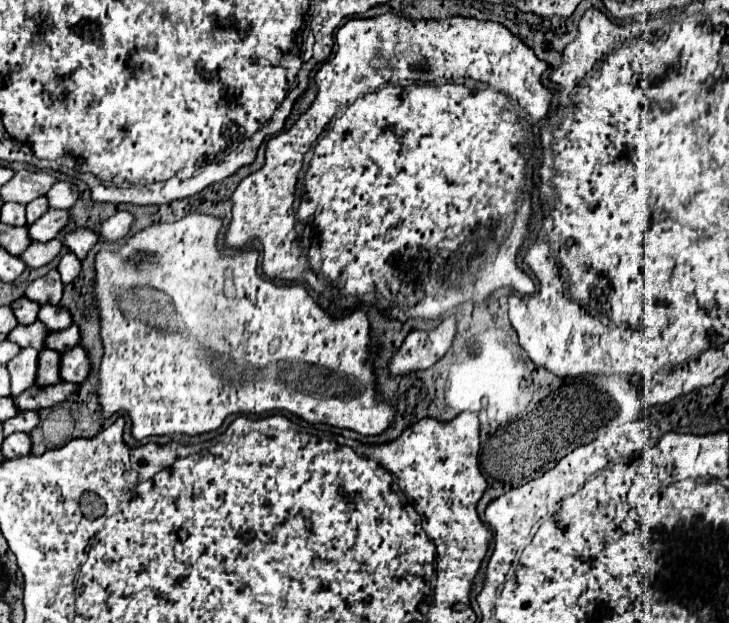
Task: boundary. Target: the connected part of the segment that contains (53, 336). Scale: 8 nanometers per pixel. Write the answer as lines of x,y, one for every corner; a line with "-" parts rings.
74,324
74,326
66,328
66,330
50,332
50,334
48,334
48,344
46,344
46,348
58,350
58,352
68,352
68,350
72,350
74,346
78,346
80,340
82,340
80,328

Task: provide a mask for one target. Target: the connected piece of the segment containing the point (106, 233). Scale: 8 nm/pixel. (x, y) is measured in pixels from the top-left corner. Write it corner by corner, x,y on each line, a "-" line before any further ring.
116,212
112,218
108,218
108,220
98,228
98,232
100,232
100,236
102,236
104,240
114,242
114,240
124,238
124,236
128,234
128,230
132,228
132,224
134,224
134,216
132,216
130,212

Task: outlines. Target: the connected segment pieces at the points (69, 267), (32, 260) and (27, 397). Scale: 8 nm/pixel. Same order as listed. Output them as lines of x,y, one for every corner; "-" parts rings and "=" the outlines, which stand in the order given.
68,252
66,256
62,256
60,264
58,264
58,272
62,276
62,282
64,284
70,284
78,274
80,274
80,268
82,268
82,262
78,260
76,254
=
58,238
50,240
50,242
32,242
28,246
28,250
20,254
20,258
30,268
40,268
40,266
50,264
60,254
60,250
62,250
62,242
=
60,382
54,386
32,386
16,398
16,404
20,404
20,410
50,408
64,402
68,396
72,396
76,388
78,386
72,382

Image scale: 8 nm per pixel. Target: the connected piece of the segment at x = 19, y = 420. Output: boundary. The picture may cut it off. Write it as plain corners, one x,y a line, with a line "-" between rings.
20,412
20,416
4,422
4,434
10,436
14,432
32,432
32,428
38,424
40,424
38,412

